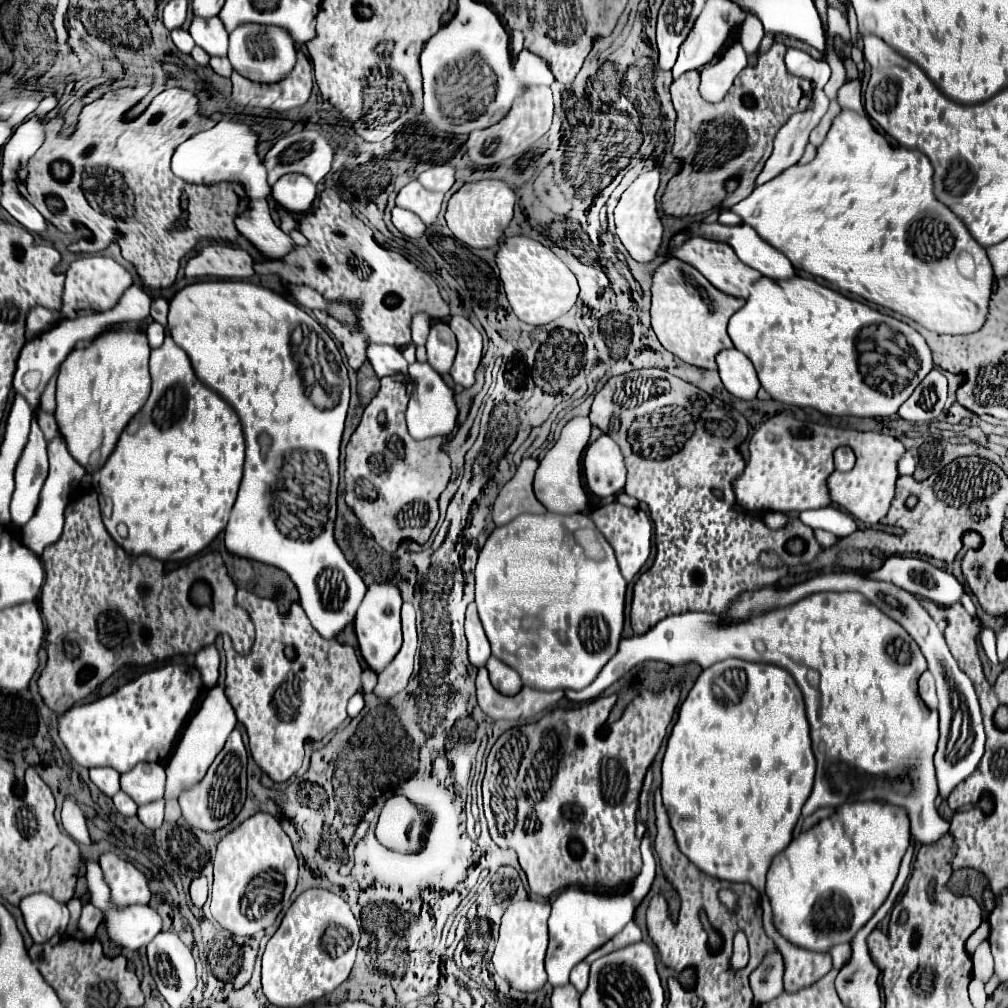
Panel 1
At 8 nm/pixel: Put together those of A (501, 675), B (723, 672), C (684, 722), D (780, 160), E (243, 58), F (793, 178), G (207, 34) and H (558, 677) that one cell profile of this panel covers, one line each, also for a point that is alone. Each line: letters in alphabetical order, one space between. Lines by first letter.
A
B C
D
E
F
G
H

